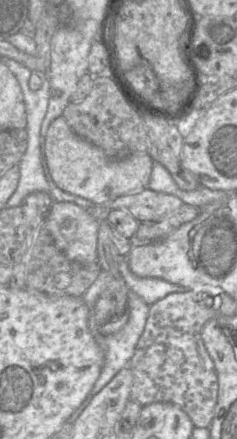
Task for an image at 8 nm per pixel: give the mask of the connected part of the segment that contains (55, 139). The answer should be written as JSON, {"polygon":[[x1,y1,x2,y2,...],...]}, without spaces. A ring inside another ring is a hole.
{"polygon":[[63,116,49,126,45,139,48,168,55,184,63,191,89,200,95,205,148,187,154,160,148,153,133,154,123,159,109,158,99,147,78,136]]}

